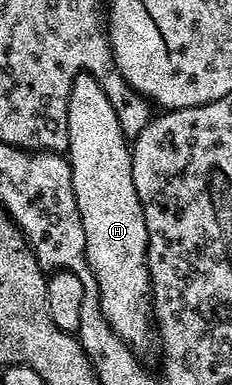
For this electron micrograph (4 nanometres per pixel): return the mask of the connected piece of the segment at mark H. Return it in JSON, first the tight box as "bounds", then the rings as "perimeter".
{"bounds":[66,73,152,348],"perimeter":[[[88,73],[76,76],[72,92],[68,96],[68,144],[66,145],[72,172],[72,188],[76,196],[76,208],[80,208],[80,220],[84,224],[86,259],[98,285],[98,299],[102,315],[108,324],[131,348],[146,346],[152,342],[152,287],[150,269],[146,263],[148,228],[144,224],[144,212],[134,183],[134,155],[126,133],[120,128],[116,108],[104,92],[104,88]]]}

